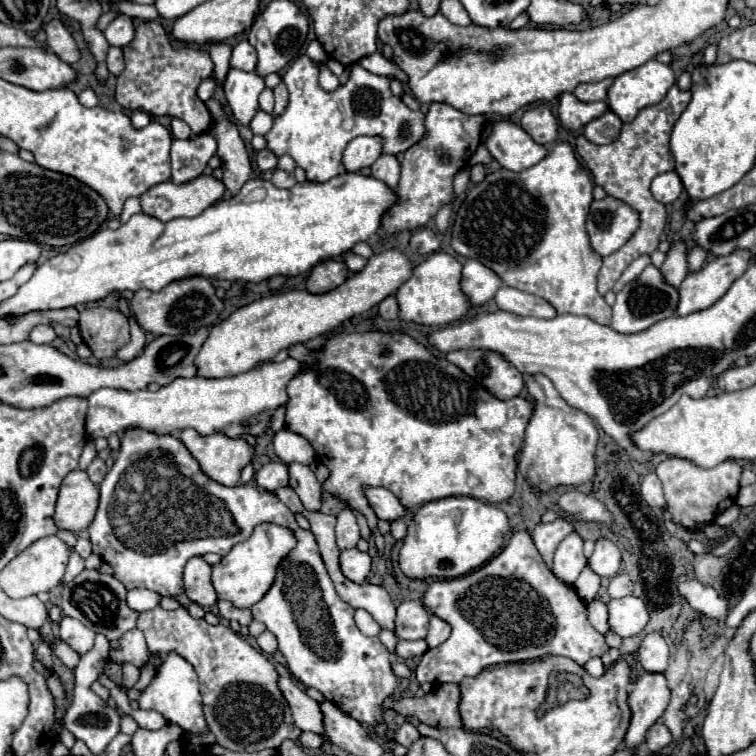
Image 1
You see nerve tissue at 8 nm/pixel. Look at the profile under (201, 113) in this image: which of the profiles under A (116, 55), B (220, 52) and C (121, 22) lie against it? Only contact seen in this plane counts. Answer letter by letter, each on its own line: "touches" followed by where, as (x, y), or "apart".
A: touches (123, 62)
B: touches (212, 61)
C: touches (132, 37)

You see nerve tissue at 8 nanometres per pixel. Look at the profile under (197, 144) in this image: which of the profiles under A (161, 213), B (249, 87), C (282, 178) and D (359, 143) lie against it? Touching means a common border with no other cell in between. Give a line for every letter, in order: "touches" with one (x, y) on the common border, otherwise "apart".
A: touches (188, 180)
B: apart
C: apart
D: apart

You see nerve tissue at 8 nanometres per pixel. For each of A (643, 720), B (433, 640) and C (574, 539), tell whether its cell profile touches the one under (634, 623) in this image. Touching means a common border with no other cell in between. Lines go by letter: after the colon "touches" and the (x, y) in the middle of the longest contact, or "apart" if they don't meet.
A: apart
B: apart
C: apart

